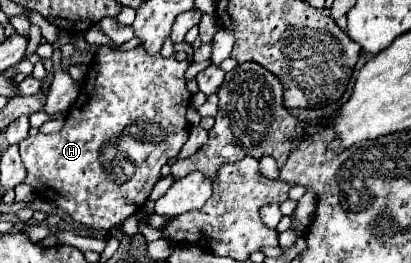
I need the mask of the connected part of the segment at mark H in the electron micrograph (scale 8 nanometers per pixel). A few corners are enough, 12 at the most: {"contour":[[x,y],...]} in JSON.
{"contour":[[99,47],[23,183],[107,231],[189,137],[189,61]]}

